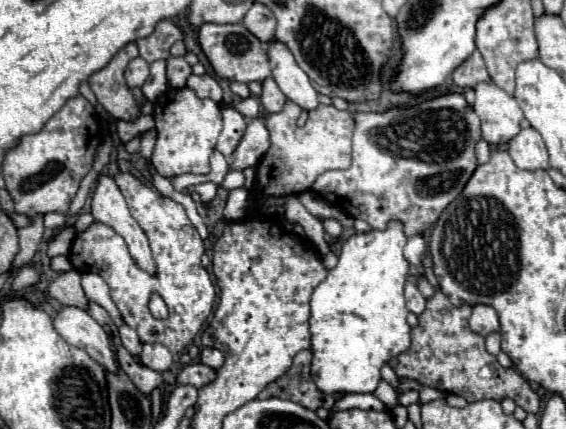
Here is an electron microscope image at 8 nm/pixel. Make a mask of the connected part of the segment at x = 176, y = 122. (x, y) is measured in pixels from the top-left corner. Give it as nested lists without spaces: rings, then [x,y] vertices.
[[[188,86],[178,90],[166,90],[158,102],[154,102],[156,120],[156,146],[152,154],[154,170],[164,178],[174,178],[178,174],[208,174],[208,158],[214,152],[216,140],[222,132],[222,110],[220,104],[210,98],[198,98]]]

